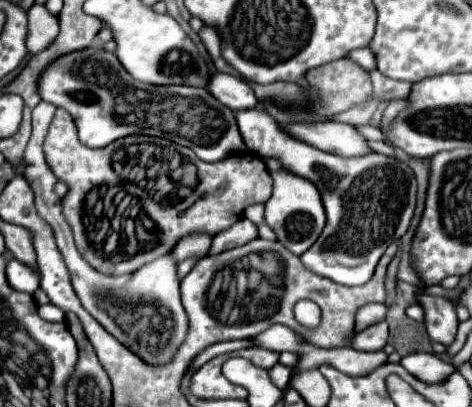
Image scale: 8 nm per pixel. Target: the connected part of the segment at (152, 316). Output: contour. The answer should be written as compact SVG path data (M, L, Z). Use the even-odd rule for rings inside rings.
M40 101L34 107L32 137L28 141L24 157L20 161L24 167L22 169L24 179L28 181L28 185L34 191L36 211L54 229L56 245L64 257L64 263L70 271L72 287L74 287L76 295L80 297L80 303L84 305L84 309L100 325L104 325L104 329L112 337L116 337L122 345L126 345L132 353L136 353L146 365L152 365L152 367L168 365L188 335L188 315L180 303L176 265L172 261L172 255L168 253L168 255L148 263L144 269L138 269L136 273L130 273L124 277L108 277L108 275L96 273L96 269L92 269L84 259L80 259L80 253L72 241L72 231L68 229L68 223L62 215L60 197L54 193L54 185L58 179L48 169L48 165L44 161L44 153L42 153L42 141L46 137L46 131L54 117L54 111L56 111L56 107L52 103L44 103L44 101ZM118 329L122 331L122 335L118 335Z

